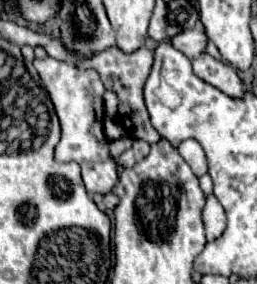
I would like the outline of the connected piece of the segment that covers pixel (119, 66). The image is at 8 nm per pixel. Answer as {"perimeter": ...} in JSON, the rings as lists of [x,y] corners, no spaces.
{"perimeter":[[[112,46],[112,48],[106,48],[106,50],[98,52],[98,56],[88,56],[86,60],[82,60],[82,66],[94,68],[100,74],[104,86],[118,94],[118,98],[120,98],[118,118],[120,118],[126,134],[130,138],[146,140],[148,144],[156,144],[160,140],[160,134],[150,124],[150,116],[148,116],[148,110],[144,106],[144,96],[142,96],[142,88],[144,88],[144,82],[146,82],[146,78],[150,74],[152,62],[154,62],[154,52],[150,48],[146,48],[146,46],[138,48],[132,54],[124,54],[118,46]]]}

